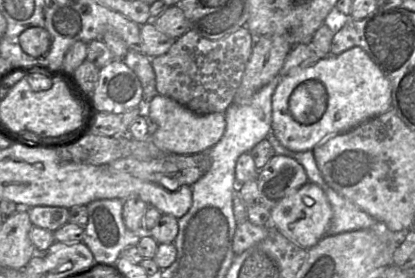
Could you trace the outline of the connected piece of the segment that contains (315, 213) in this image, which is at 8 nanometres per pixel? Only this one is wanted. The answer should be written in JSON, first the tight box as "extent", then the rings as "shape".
{"extent":[270,181,332,249],"shape":[[[308,181],[270,210],[271,223],[292,242],[305,249],[310,249],[326,235],[332,219],[332,211],[332,206],[323,189]]]}

